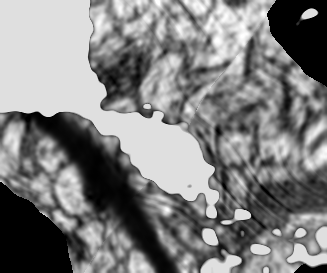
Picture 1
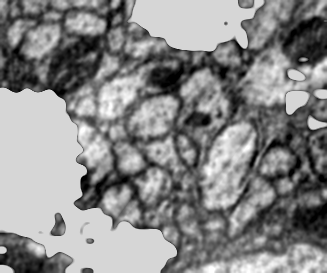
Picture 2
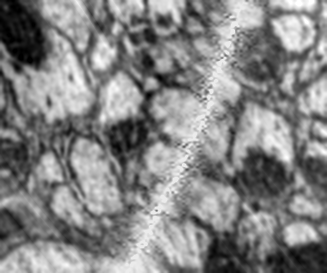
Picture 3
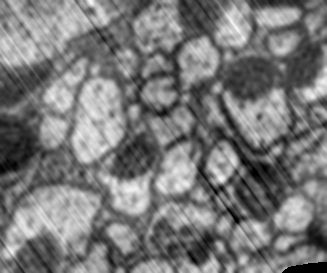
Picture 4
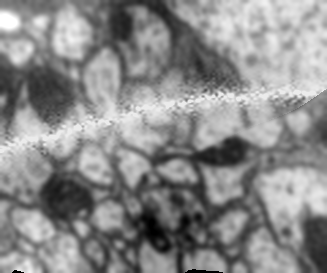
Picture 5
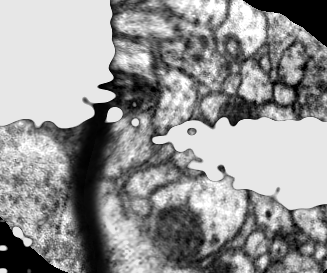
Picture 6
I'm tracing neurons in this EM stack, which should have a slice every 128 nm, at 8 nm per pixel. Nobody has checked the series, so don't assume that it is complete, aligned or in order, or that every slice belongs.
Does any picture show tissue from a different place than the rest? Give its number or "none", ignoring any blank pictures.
none

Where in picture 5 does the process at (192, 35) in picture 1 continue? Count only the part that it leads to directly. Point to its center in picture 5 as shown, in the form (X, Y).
(227, 226)

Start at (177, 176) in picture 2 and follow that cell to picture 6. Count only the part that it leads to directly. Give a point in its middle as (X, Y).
(134, 147)

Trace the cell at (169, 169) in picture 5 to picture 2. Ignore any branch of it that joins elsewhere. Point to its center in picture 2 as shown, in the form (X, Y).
(150, 120)

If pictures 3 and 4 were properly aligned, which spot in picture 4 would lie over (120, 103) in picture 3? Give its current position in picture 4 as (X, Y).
(130, 192)

